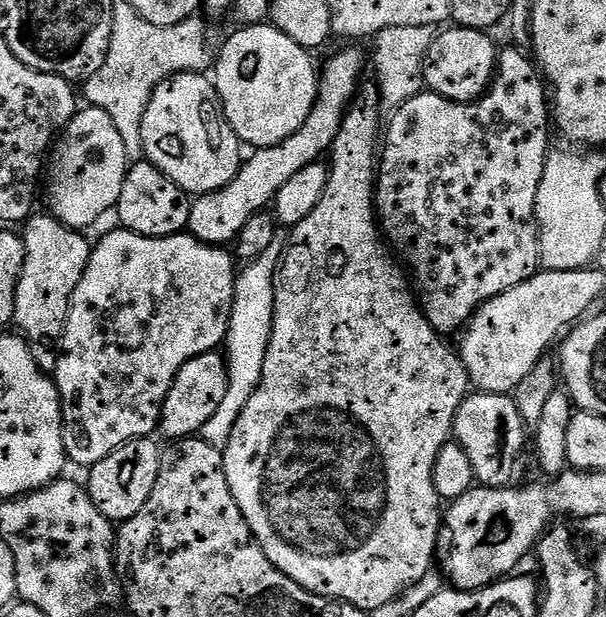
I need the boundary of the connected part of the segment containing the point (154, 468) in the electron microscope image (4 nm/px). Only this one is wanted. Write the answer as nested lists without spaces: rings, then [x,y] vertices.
[[[153,437],[137,438],[112,452],[100,464],[89,467],[90,482],[88,493],[90,499],[100,508],[102,516],[112,524],[127,522],[144,504],[148,504],[148,496],[152,496],[152,488],[156,488],[156,476],[162,467],[163,451],[158,450]]]

